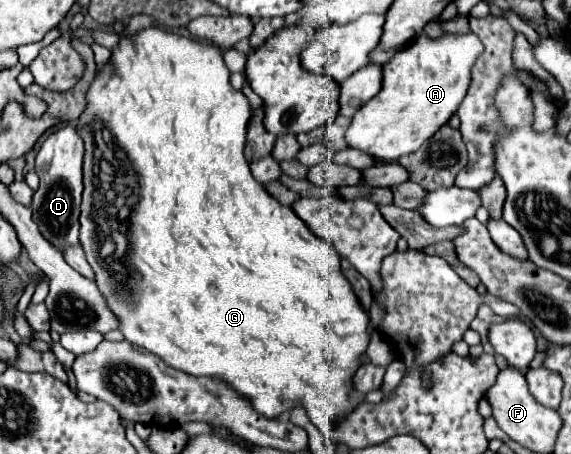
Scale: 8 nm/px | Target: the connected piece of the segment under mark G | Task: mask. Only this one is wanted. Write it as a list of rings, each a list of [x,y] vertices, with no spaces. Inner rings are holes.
[[[147,27],[129,39],[121,37],[119,45],[111,53],[109,63],[101,71],[97,71],[97,77],[91,83],[91,89],[87,93],[87,103],[89,105],[77,123],[79,135],[85,141],[85,163],[83,163],[85,191],[83,191],[81,217],[79,217],[79,221],[81,221],[79,241],[81,241],[81,247],[85,251],[89,265],[95,271],[97,289],[103,293],[111,313],[119,319],[119,331],[123,333],[123,337],[129,343],[141,345],[149,353],[161,357],[169,367],[173,367],[177,371],[183,371],[183,373],[189,373],[195,377],[213,377],[213,379],[227,383],[233,391],[237,391],[241,397],[245,397],[257,413],[265,415],[267,419],[279,419],[281,415],[287,415],[295,407],[303,407],[309,421],[315,427],[323,427],[323,425],[333,427],[343,417],[347,417],[347,413],[351,413],[359,403],[363,403],[363,397],[359,397],[355,391],[353,375],[361,367],[361,355],[367,351],[367,345],[369,345],[369,337],[371,337],[367,331],[369,315],[361,307],[357,295],[353,293],[351,283],[343,277],[341,257],[335,253],[335,249],[331,249],[331,245],[327,241],[323,241],[321,237],[315,237],[307,229],[307,225],[293,213],[291,207],[285,207],[277,199],[269,197],[265,187],[261,187],[251,177],[251,171],[247,169],[249,163],[243,155],[243,141],[245,141],[245,133],[247,133],[247,121],[251,117],[251,105],[241,91],[231,87],[229,71],[225,69],[223,55],[219,53],[219,49],[211,49],[211,45],[203,45],[203,41],[195,41],[191,37],[179,37],[179,35],[163,31],[159,27]],[[103,173],[109,175],[103,181],[105,185],[101,183],[99,187],[95,187],[97,175],[99,175],[99,179],[103,179]],[[103,195],[125,195],[123,203],[117,207],[117,215],[119,215],[117,223],[129,225],[127,233],[123,229],[123,235],[127,241],[127,257],[125,259],[127,259],[127,265],[131,269],[127,273],[123,273],[123,277],[127,277],[123,281],[117,281],[115,277],[111,277],[109,271],[105,269],[103,259],[99,257],[99,239],[97,239],[97,225],[93,219],[93,211],[97,211],[95,207],[99,207],[99,209],[107,207]]]

